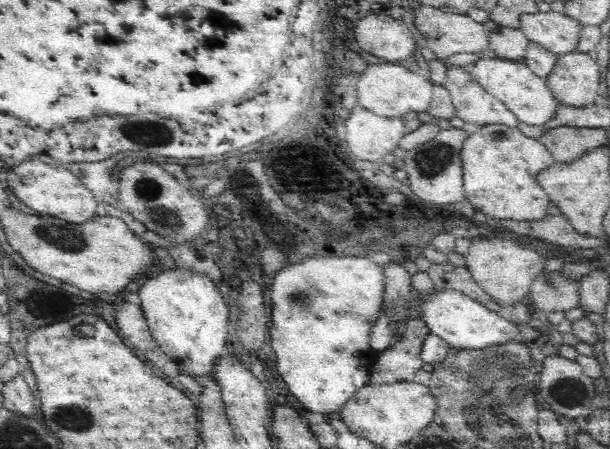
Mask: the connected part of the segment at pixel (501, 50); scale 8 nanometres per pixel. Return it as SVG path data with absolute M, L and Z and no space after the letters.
M499 26L488 31L488 49L494 51L497 58L504 60L522 61L529 42L520 28Z

